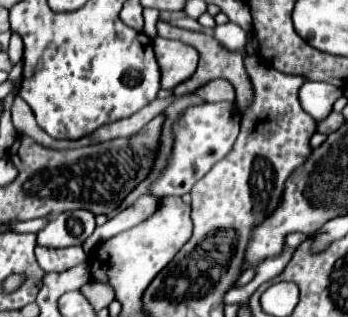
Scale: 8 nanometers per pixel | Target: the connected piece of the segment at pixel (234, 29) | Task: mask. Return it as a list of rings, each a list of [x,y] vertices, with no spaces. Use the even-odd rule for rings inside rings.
[[[231,21],[225,23],[225,25],[217,25],[215,27],[215,37],[217,41],[229,49],[229,51],[239,51],[245,55],[245,41],[247,41],[247,35],[245,31],[239,27],[239,25],[233,25]]]

